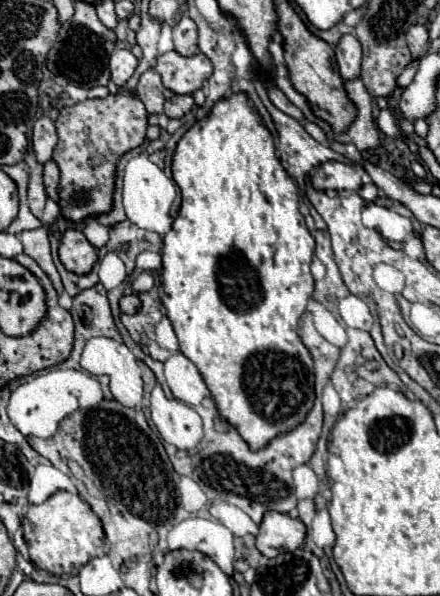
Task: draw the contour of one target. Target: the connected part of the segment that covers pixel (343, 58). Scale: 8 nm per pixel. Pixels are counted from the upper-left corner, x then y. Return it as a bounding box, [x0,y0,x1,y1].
[335,34,361,80]

